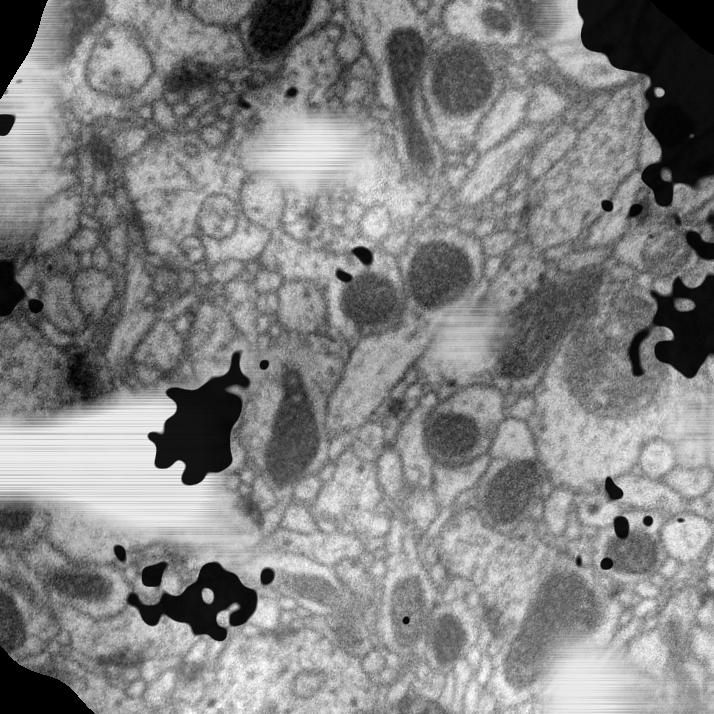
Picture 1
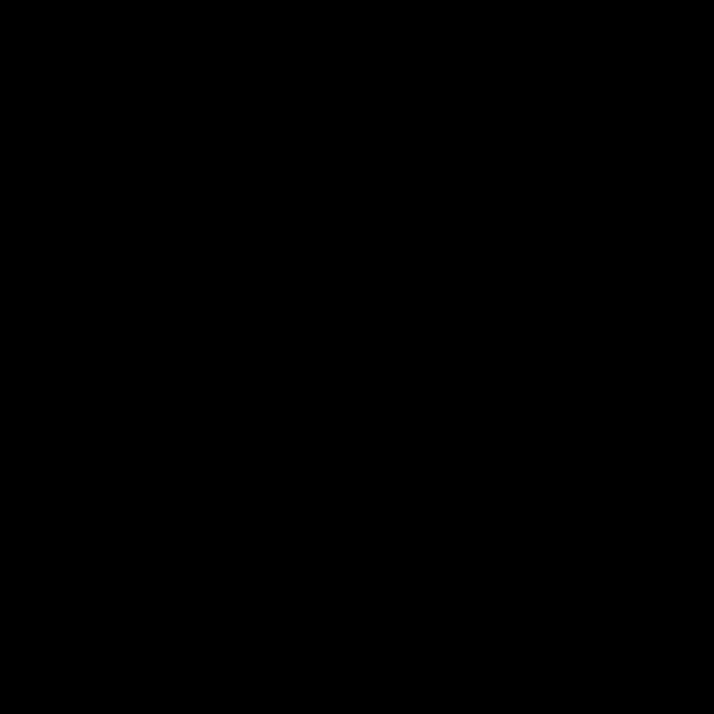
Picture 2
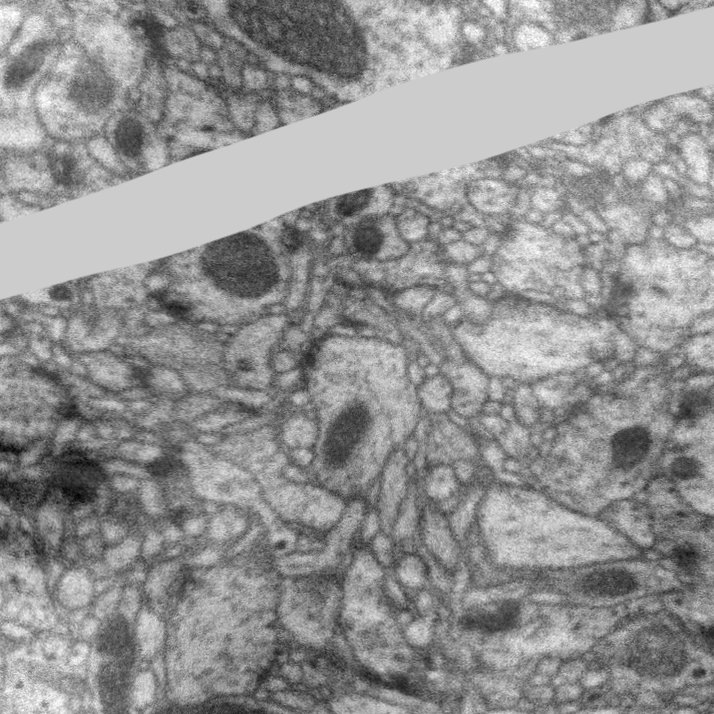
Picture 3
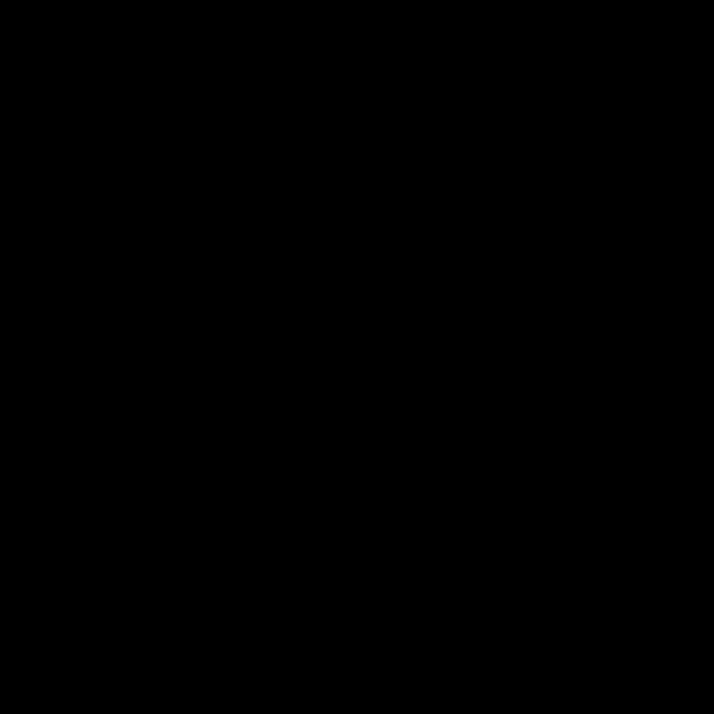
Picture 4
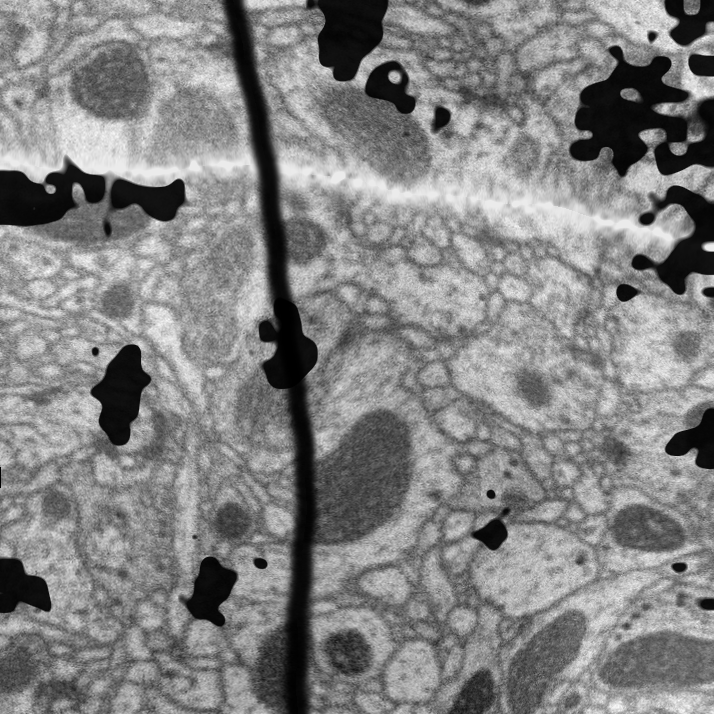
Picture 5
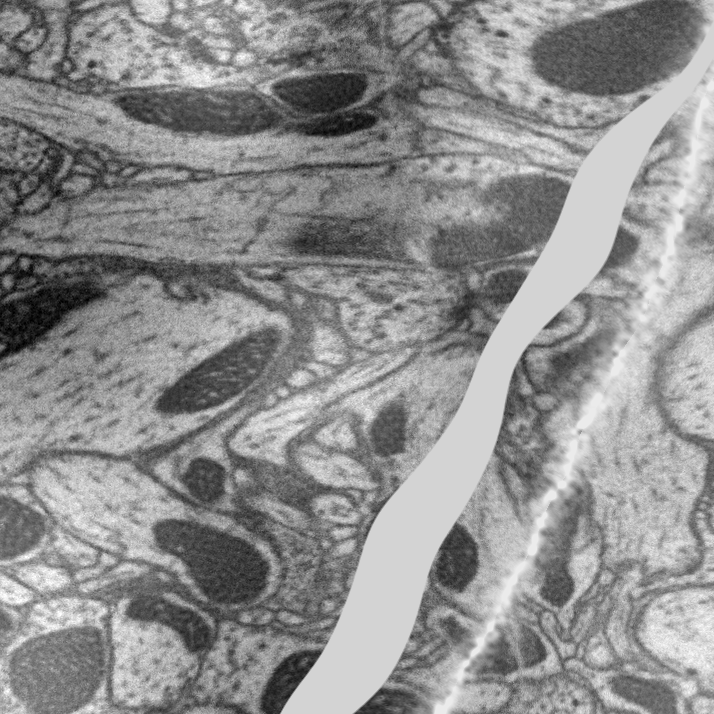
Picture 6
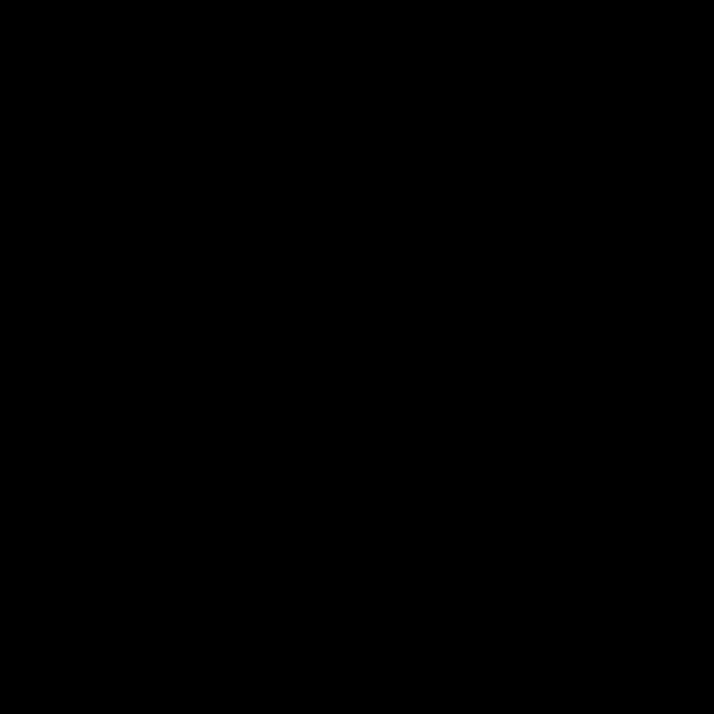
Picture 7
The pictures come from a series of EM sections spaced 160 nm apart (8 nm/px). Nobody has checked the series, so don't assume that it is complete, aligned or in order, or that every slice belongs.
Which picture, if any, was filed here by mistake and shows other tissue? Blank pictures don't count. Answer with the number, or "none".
6

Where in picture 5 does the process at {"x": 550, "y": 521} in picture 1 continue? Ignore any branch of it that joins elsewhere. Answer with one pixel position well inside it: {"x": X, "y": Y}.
{"x": 458, "y": 559}

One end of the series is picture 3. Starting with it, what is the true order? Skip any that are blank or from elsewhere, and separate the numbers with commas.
3, 5, 1

